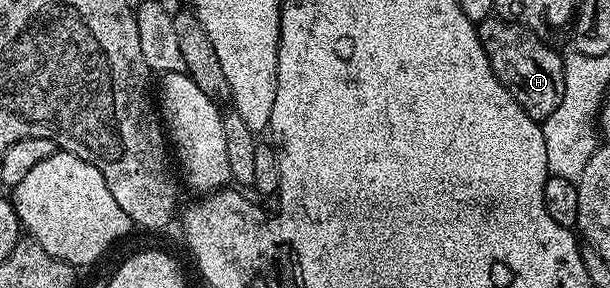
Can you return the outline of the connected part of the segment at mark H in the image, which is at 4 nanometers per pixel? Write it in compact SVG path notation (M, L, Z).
M490 17L476 24L477 35L489 54L489 64L499 81L519 101L519 105L532 119L543 121L555 113L559 101L563 101L563 69L565 61L562 52L552 51L544 38L526 34L520 26L501 17Z

